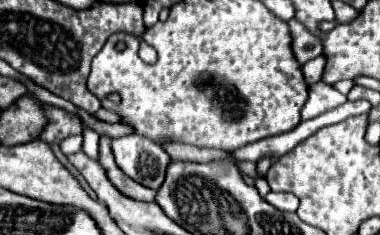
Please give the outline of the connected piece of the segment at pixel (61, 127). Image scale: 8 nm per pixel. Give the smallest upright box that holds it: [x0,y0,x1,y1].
[40,103,82,145]

